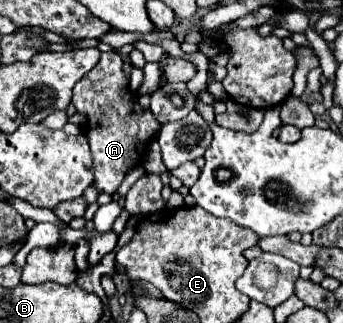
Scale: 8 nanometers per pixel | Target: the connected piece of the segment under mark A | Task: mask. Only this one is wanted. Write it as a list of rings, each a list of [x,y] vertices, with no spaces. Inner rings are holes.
[[[114,51],[102,53],[96,67],[74,85],[72,103],[76,105],[78,113],[86,115],[84,133],[90,141],[90,151],[94,157],[94,187],[100,193],[116,193],[128,169],[140,161],[140,157],[136,157],[136,149],[146,147],[154,137],[154,129],[162,127],[150,111],[142,111],[136,99],[138,97],[128,89],[128,79],[122,73],[122,59]],[[140,133],[146,133],[146,141],[140,137]]]

